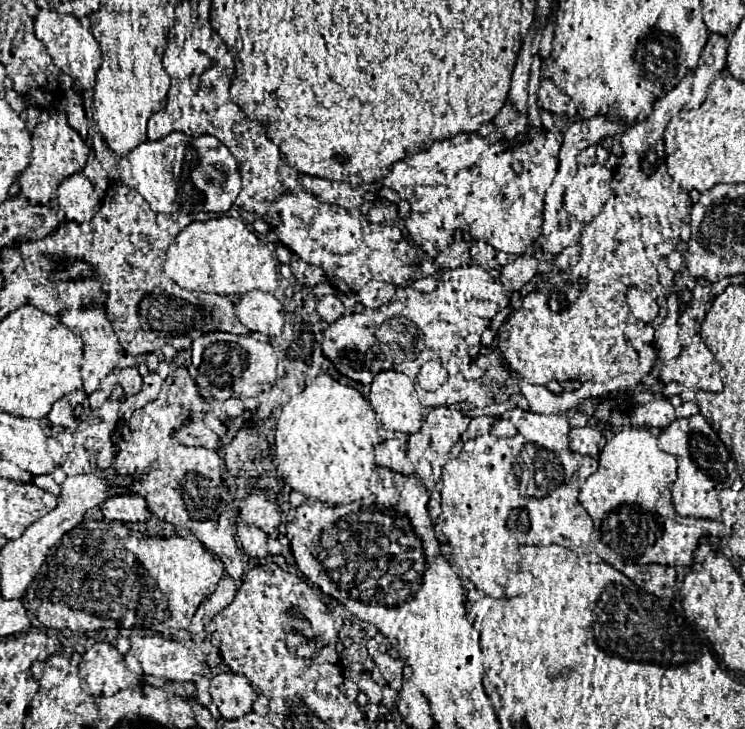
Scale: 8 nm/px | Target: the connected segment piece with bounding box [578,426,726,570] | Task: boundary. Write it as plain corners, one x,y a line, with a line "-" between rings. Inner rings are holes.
624,426
608,438
600,450
598,470
578,490
578,502
594,522
594,552
616,570
628,564
684,566
692,560
700,538
724,536
726,528
718,518
682,518
676,514
668,492
674,482
676,458
658,448
656,438
646,428

